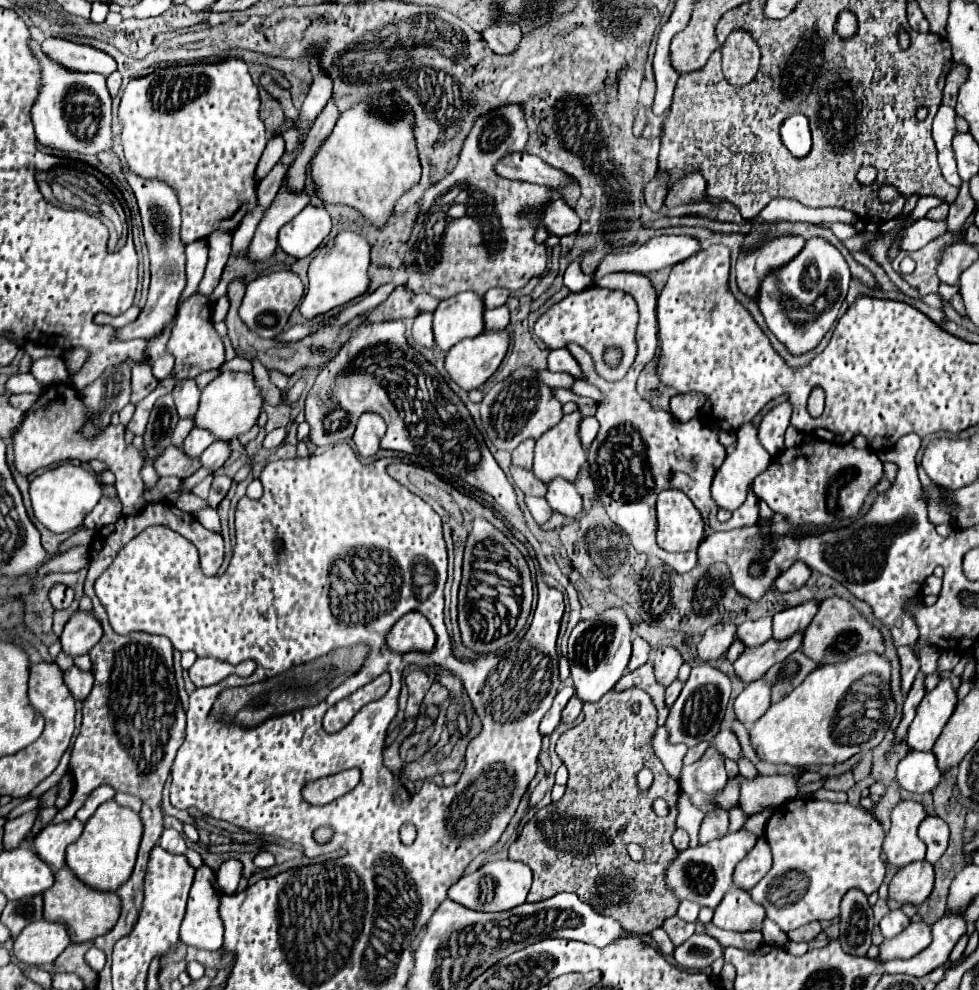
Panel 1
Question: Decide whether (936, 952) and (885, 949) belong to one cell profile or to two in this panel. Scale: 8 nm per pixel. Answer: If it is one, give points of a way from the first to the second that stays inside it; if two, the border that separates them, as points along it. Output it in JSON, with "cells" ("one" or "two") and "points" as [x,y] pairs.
{"cells":"two","points":[[889,961],[912,958],[912,956],[916,956],[924,948],[927,948],[933,940],[933,928]]}

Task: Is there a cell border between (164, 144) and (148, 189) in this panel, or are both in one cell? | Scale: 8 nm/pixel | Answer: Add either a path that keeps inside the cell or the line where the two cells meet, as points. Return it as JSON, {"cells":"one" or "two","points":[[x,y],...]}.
{"cells":"two","points":[[125,164],[134,174],[144,178],[160,179],[174,189],[181,206],[181,241],[185,245]]}

